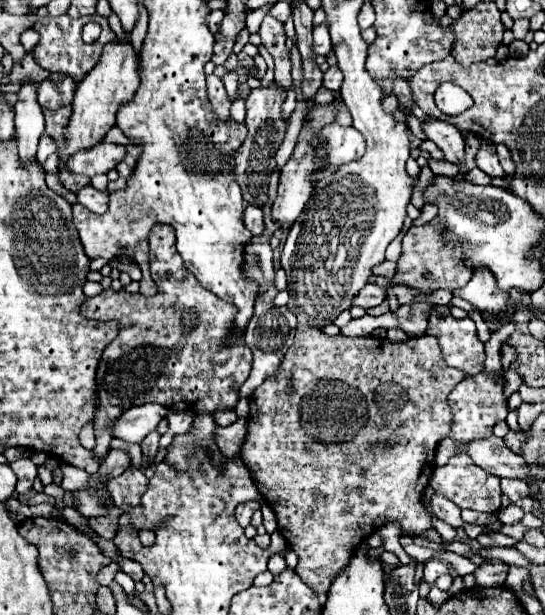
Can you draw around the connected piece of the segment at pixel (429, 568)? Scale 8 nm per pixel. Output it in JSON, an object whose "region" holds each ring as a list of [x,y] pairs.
{"region":[[[428,563],[424,565],[424,579],[428,581],[430,587],[434,587],[436,579],[442,575],[442,573],[448,573],[448,565],[446,563]]]}

